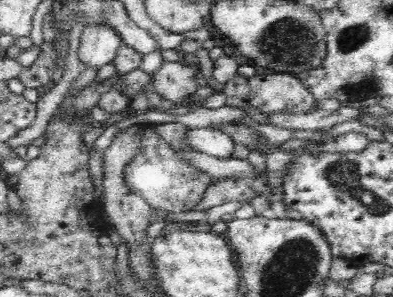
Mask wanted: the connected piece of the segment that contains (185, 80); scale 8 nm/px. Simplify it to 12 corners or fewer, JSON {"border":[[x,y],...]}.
{"border":[[163,61],[151,84],[166,103],[193,95],[196,71],[183,62]]}

